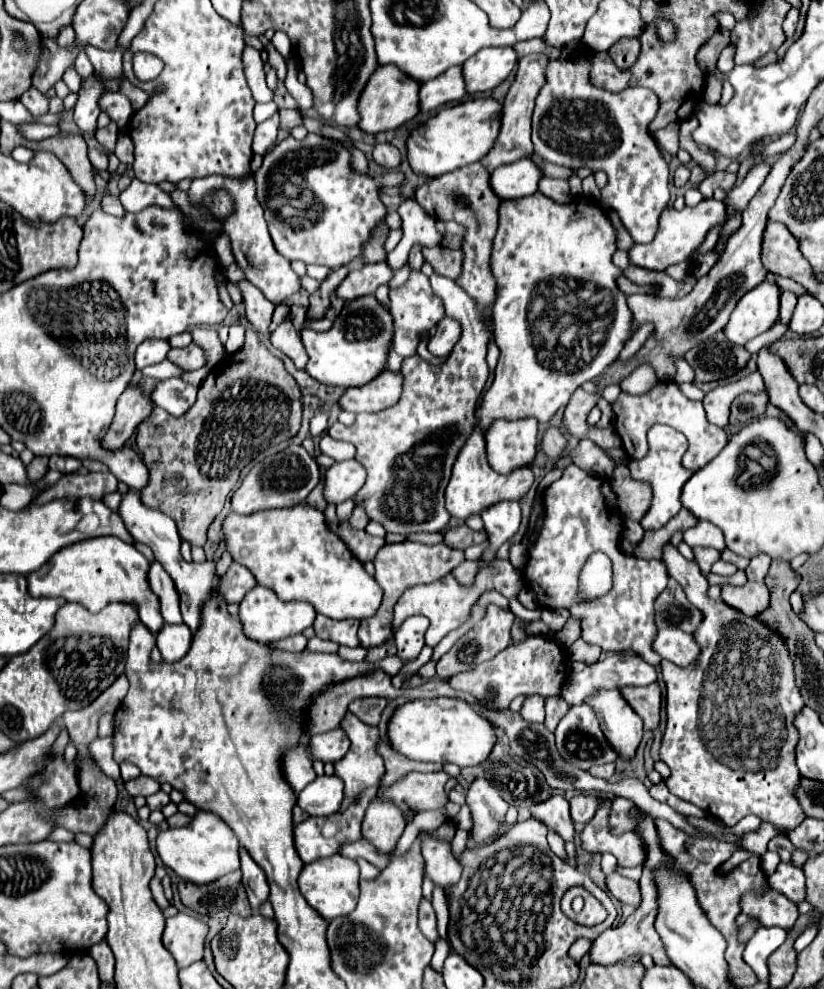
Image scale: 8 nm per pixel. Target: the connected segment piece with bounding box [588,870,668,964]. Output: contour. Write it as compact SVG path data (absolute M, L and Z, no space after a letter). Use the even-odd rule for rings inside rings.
M650 870L642 872L642 880L639 881L642 904L634 910L632 916L628 916L620 926L614 926L606 932L602 932L590 948L590 962L598 962L598 964L614 964L624 956L632 956L632 954L650 954L654 958L656 964L660 962L668 962L668 956L662 948L662 940L658 936L658 932L654 932L654 920L658 914L658 894L654 883L654 876ZM620 950L620 952L618 952Z

